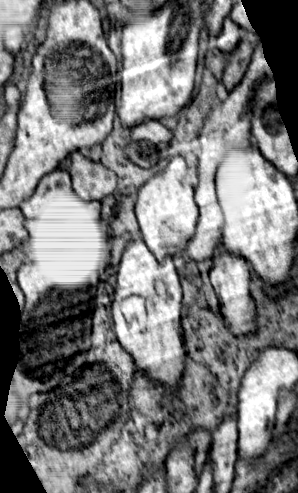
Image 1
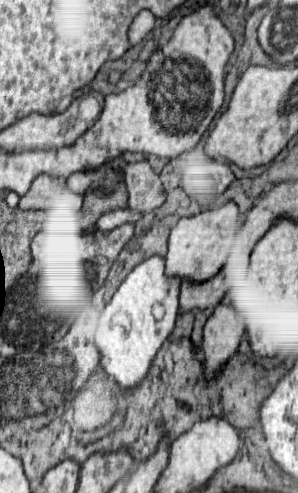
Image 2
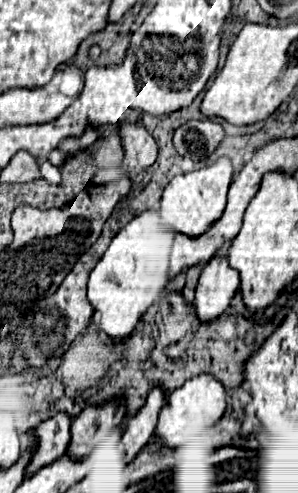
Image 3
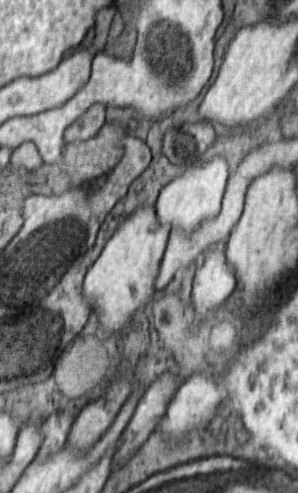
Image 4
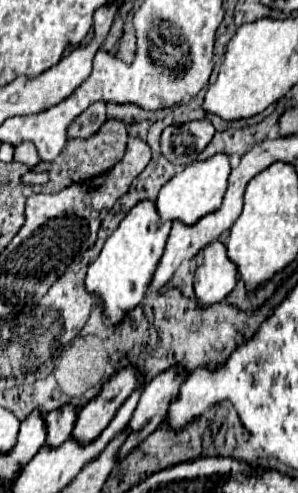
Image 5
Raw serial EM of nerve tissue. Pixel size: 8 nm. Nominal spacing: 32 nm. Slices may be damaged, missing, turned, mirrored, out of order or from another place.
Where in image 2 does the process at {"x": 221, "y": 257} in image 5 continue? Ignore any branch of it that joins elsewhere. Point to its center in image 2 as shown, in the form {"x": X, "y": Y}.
{"x": 222, "y": 336}

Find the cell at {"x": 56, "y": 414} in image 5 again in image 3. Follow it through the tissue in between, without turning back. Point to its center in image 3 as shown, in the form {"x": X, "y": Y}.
{"x": 55, "y": 434}

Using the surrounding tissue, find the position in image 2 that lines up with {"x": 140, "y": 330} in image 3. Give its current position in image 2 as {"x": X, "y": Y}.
{"x": 149, "y": 370}

